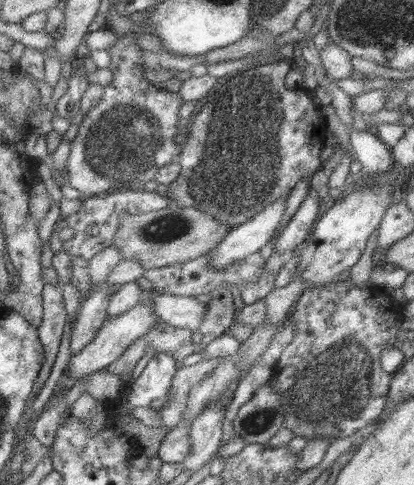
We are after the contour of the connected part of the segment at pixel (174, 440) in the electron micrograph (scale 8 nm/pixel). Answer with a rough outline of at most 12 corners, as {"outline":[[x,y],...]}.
{"outline":[[183,419],[163,437],[156,457],[179,463],[189,454],[189,427]]}

